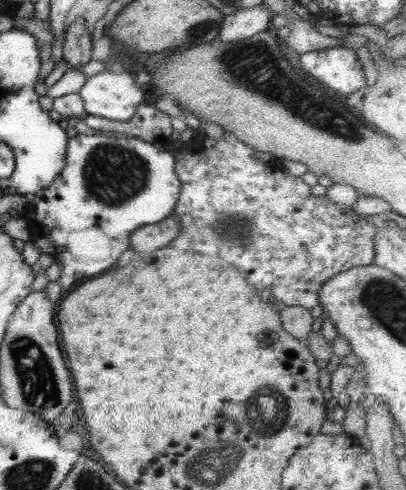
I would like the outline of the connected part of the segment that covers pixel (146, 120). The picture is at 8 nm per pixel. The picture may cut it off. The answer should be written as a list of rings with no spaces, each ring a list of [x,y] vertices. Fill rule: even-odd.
[[[145,101],[138,105],[136,112],[128,122],[118,122],[118,120],[108,120],[92,115],[88,115],[84,122],[96,130],[122,132],[126,136],[158,145],[159,143],[168,143],[173,136],[172,119],[157,109],[153,103]]]

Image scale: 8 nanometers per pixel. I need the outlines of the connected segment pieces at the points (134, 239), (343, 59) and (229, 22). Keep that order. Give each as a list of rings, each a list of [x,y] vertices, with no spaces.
[[[170,215],[159,223],[137,228],[130,234],[130,246],[136,252],[152,252],[170,244],[180,234],[180,221]]]
[[[334,46],[307,52],[300,55],[300,64],[304,72],[346,97],[367,87],[362,63],[354,49]]]
[[[262,4],[236,12],[233,15],[225,15],[215,40],[232,43],[248,39],[252,35],[266,31],[272,16],[272,12],[269,9],[264,9]]]

